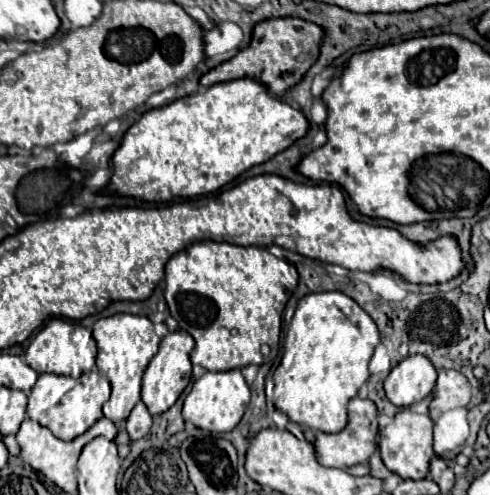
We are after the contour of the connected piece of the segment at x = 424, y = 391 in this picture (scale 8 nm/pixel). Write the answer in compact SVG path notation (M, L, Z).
M410 355L390 371L384 389L394 405L408 407L432 393L436 377L438 371L428 357Z

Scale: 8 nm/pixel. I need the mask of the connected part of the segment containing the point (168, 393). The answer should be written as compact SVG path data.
M172 331L162 339L160 351L150 361L150 365L144 373L144 379L142 379L142 401L146 403L146 407L152 415L160 415L160 413L168 411L176 403L176 399L182 395L186 385L190 383L190 379L192 379L190 351L192 349L194 349L194 339L186 331Z

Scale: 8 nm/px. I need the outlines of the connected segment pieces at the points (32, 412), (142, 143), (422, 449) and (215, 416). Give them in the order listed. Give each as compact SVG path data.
M90 371L84 373L80 379L44 373L38 377L30 397L28 397L28 417L38 421L42 427L48 427L58 439L72 441L78 435L86 433L98 419L102 419L102 405L104 405L104 391L106 401L110 397L110 381L98 373Z
M234 79L208 87L202 93L194 93L176 99L160 109L150 109L136 121L124 135L118 151L112 157L114 177L110 189L118 195L136 197L150 203L170 201L170 197L200 197L210 195L234 181L238 175L254 165L272 159L276 153L288 149L294 141L302 139L310 129L304 113L284 99L272 95L268 85L258 79Z
M402 409L396 413L394 421L390 425L386 425L384 429L380 429L380 455L384 465L400 475L402 479L424 479L428 473L428 465L430 459L434 457L432 451L432 419L428 415L420 415L420 413L412 413L408 409Z
M240 369L220 371L220 373L206 371L200 379L194 381L192 391L186 395L182 415L184 415L184 421L194 423L198 429L204 429L210 433L226 433L240 423L248 403L250 403L250 389Z

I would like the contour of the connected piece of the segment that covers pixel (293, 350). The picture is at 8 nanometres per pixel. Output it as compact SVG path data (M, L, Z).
M341 291L302 297L286 331L280 367L274 371L276 409L314 431L342 431L348 425L348 401L368 381L368 361L378 343L380 331L374 319L352 297Z

